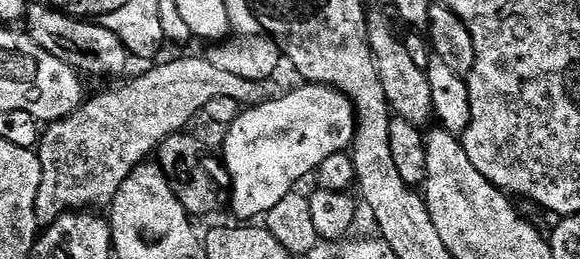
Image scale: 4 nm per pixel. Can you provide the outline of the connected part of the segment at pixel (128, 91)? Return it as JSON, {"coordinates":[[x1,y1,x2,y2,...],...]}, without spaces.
{"coordinates":[[210,58,171,59,152,71,136,77,132,83,119,87,116,91,107,91,104,95,88,98,72,115,59,119,56,123,46,124,42,132,37,154,41,161,41,189,35,202,35,218,40,224,50,225,60,215,72,209,95,209,98,203,110,204,121,185,133,173,147,155,156,150,170,135,178,135,195,114,202,112,217,97,233,97,244,108,255,107,264,102,264,84,257,79,237,77,225,69,217,69]]}

